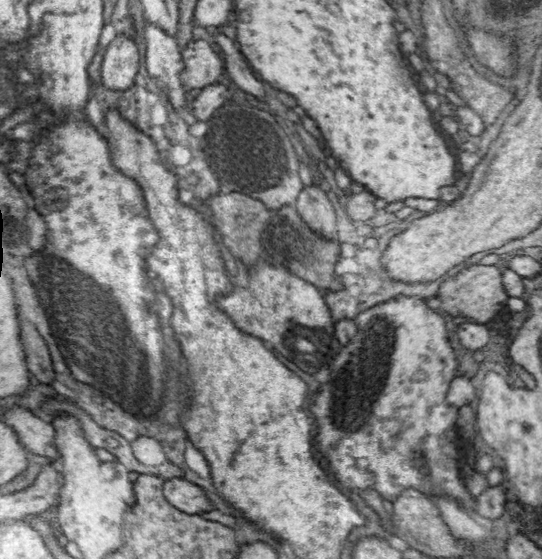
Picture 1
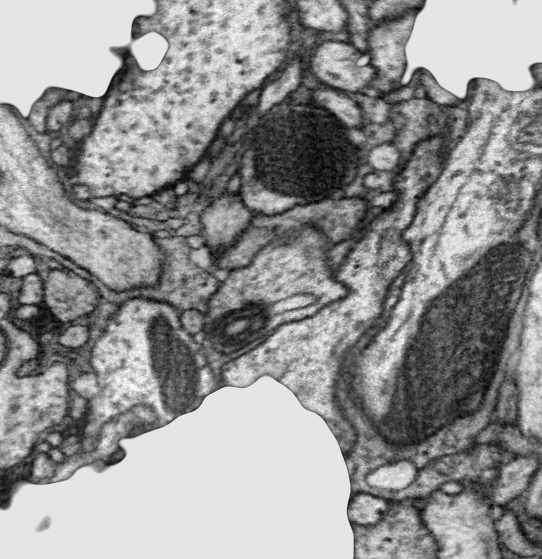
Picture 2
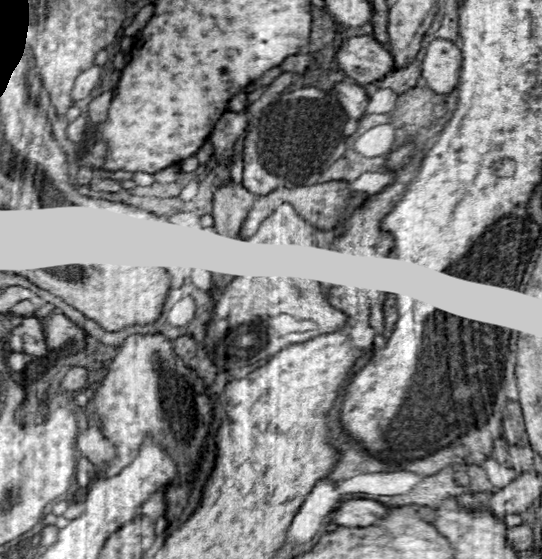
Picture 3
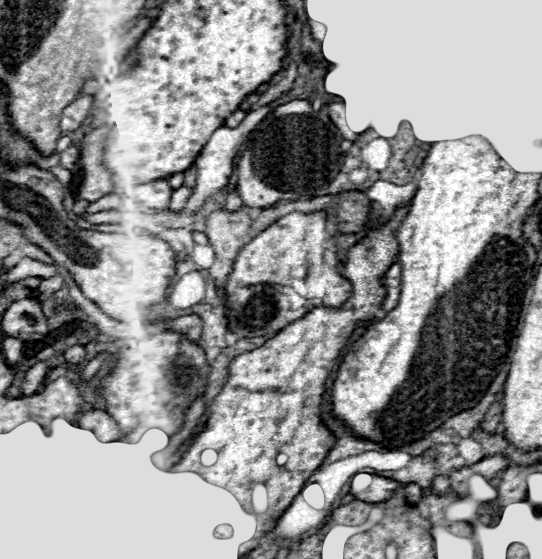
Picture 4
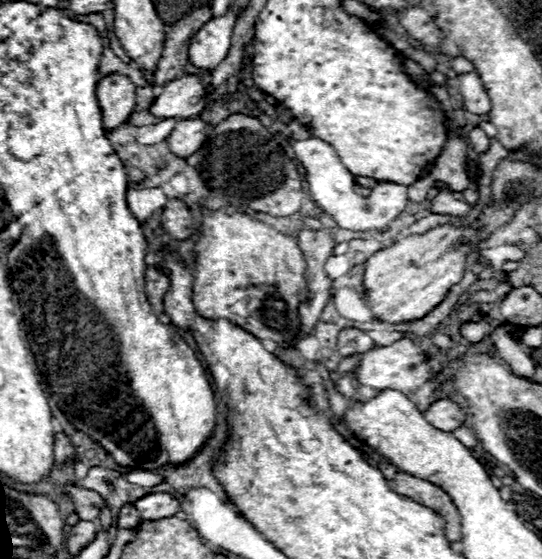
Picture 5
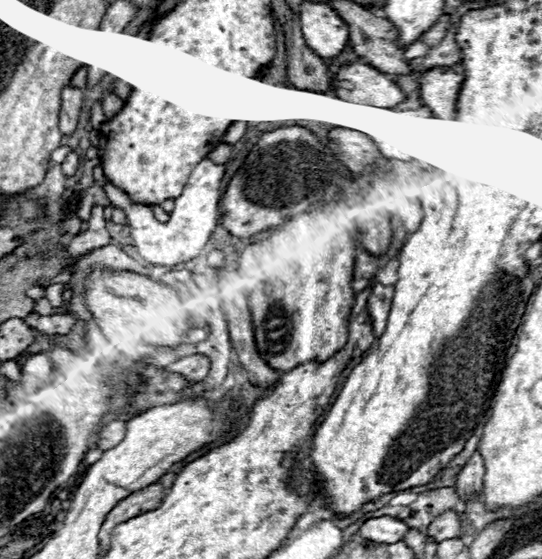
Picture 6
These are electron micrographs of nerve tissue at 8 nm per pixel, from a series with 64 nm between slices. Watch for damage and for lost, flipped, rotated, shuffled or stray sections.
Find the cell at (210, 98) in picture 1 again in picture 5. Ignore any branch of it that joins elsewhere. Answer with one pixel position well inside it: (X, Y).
(188, 135)

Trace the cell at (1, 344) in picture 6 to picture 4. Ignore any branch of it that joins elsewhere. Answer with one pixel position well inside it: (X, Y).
(25, 319)

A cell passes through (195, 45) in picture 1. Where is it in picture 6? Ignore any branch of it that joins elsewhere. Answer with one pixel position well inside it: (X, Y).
(373, 91)

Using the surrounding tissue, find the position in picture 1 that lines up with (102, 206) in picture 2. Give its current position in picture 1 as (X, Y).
(431, 209)

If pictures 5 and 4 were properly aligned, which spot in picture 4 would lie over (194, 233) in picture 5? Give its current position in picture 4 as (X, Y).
(344, 227)

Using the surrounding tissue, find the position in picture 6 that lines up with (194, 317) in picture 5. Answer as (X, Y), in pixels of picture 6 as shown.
(347, 345)

